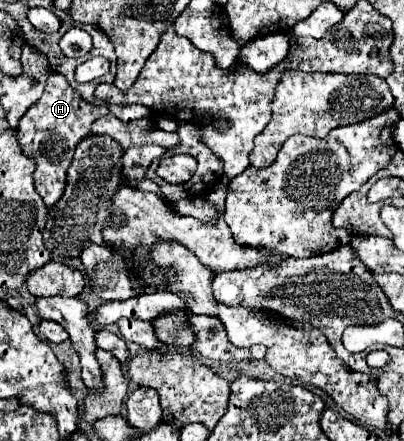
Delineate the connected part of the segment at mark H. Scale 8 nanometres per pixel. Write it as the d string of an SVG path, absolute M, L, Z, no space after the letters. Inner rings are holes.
M51 72L47 78L47 88L39 102L29 108L29 112L19 120L17 136L23 154L35 162L35 190L41 194L47 208L51 208L65 190L65 174L71 164L75 146L79 140L91 134L91 124L107 116L107 106L93 106L89 104L77 90L71 90L67 78L59 72Z

